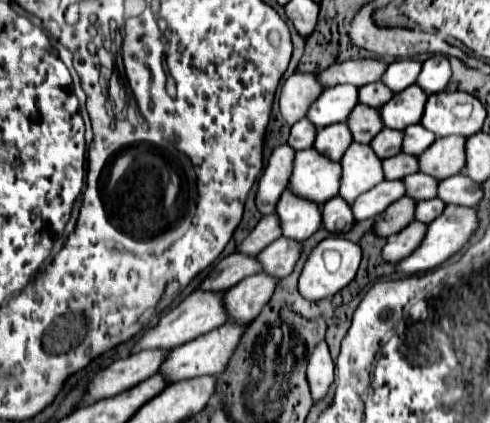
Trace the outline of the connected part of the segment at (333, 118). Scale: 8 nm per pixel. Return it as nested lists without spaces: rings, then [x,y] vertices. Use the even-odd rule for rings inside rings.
[[[335,85],[333,89],[323,89],[323,93],[311,103],[307,119],[317,129],[333,123],[345,123],[355,105],[357,105],[357,87]]]

